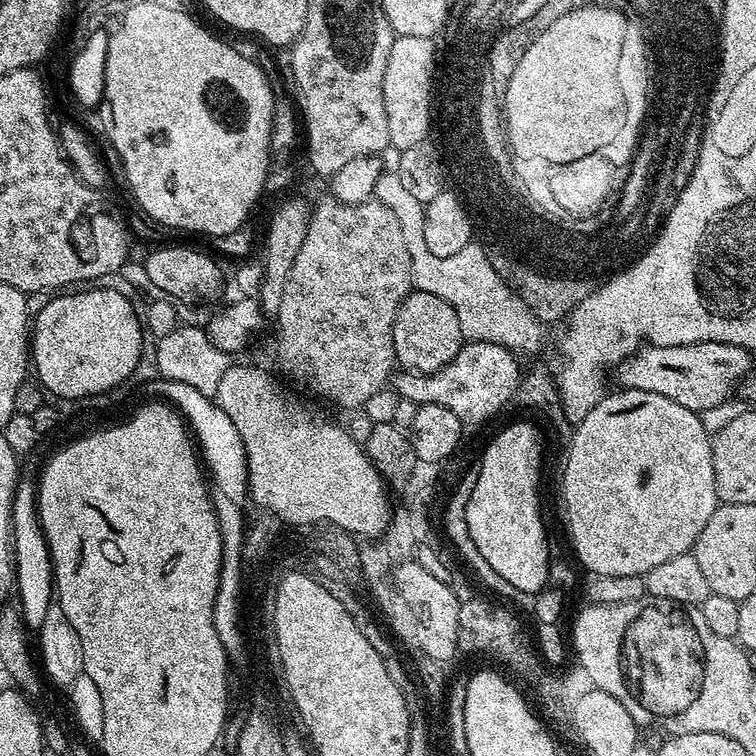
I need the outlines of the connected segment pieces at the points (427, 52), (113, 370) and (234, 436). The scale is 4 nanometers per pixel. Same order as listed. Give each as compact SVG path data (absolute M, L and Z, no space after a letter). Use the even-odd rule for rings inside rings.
M396 36L392 41L390 58L386 62L386 74L382 82L382 94L386 106L388 143L396 150L415 144L427 127L428 88L432 77L432 52L435 42L427 36Z
M72 290L67 294L53 295L52 298L34 316L34 331L30 336L30 360L34 365L35 379L53 397L70 400L103 394L123 383L138 366L143 336L146 333L141 317L136 317L136 308L131 304L133 301L114 290Z
M163 378L157 379L154 386L156 386L157 394L160 395L157 397L175 406L184 417L198 445L198 452L202 457L203 467L210 477L211 487L219 495L230 498L230 502L243 505L249 492L248 459L246 450L242 446L242 438L238 438L238 430L234 430L234 422L226 418L226 414L217 406L215 399L203 396L192 386Z

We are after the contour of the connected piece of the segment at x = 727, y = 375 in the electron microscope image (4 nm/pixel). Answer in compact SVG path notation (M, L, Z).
M698 342L697 344L679 344L678 346L641 347L639 352L621 360L621 389L633 388L639 392L662 394L662 398L670 398L670 402L678 402L686 410L697 414L705 414L716 408L732 391L737 391L744 377L753 371L753 353L738 344L722 342Z

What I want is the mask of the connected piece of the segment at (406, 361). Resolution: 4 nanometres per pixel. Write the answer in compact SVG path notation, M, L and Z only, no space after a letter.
M419 290L409 292L394 322L394 350L401 369L425 374L436 372L445 368L465 343L462 326L458 326L458 314L454 314L450 302Z

